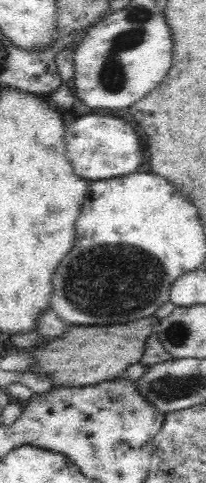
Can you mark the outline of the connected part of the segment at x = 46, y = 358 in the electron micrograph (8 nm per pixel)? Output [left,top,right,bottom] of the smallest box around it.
[27,316,159,387]

